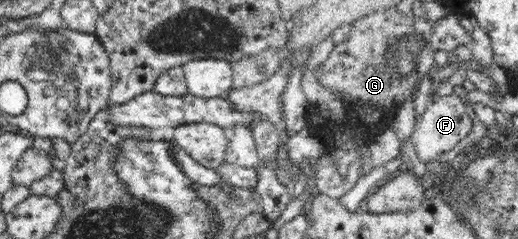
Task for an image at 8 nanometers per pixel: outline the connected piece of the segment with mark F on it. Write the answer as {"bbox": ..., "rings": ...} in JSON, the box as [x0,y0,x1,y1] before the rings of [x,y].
{"bbox":[410,93,474,164],"rings":[[[453,93],[451,96],[438,98],[434,103],[428,103],[424,115],[415,122],[414,132],[412,132],[410,140],[421,162],[426,164],[436,160],[442,163],[442,156],[454,150],[456,145],[472,132],[472,128],[474,125],[469,114],[467,114],[466,107],[462,104],[462,100]]]}

